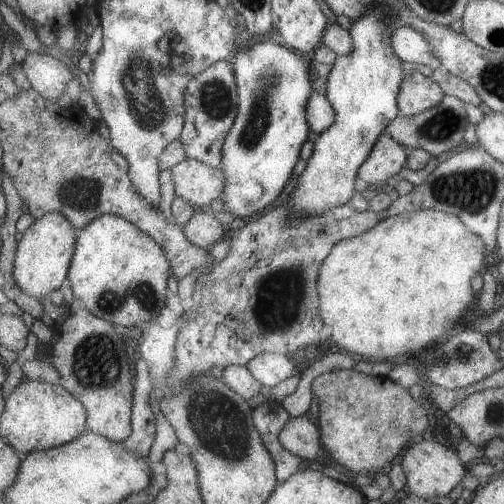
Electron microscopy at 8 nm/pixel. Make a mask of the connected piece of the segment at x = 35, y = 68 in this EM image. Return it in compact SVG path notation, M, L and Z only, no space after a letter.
M37 51L28 52L22 64L31 86L52 101L60 98L74 78L63 61Z

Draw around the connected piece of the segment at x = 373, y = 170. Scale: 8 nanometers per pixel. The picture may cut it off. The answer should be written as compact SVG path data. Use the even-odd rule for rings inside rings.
M384 132L373 147L369 158L358 172L358 180L363 185L385 183L391 176L399 174L408 164L408 149L396 138Z

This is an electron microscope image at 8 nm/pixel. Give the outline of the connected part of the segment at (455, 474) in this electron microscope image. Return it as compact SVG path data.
M423 440L405 448L402 460L403 468L406 470L408 478L408 488L415 495L421 498L435 501L439 496L447 496L461 484L468 472L468 465L461 462L459 454L453 448L444 446L435 440Z

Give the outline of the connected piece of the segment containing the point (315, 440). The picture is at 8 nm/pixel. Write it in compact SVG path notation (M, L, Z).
M307 416L291 417L280 434L283 446L294 455L299 455L309 462L323 450L320 427Z

